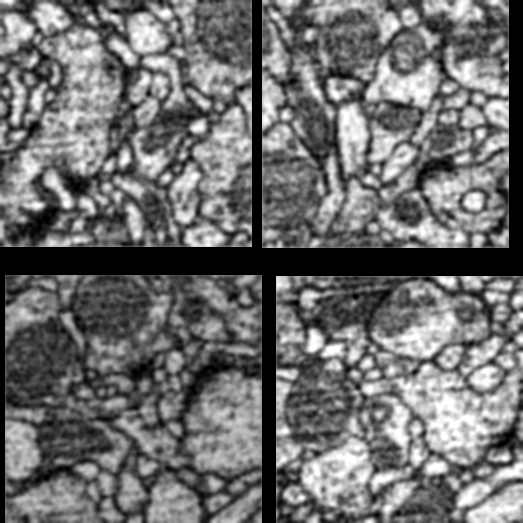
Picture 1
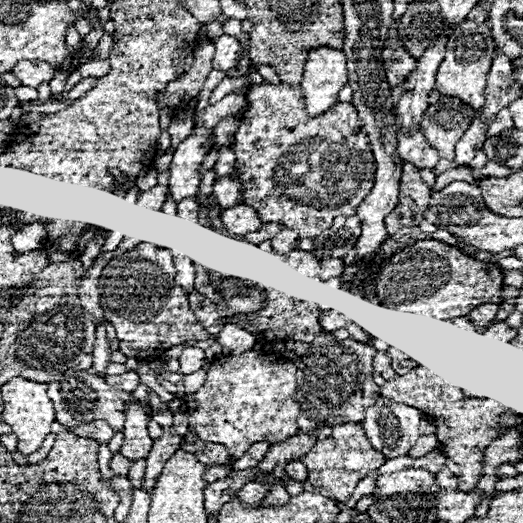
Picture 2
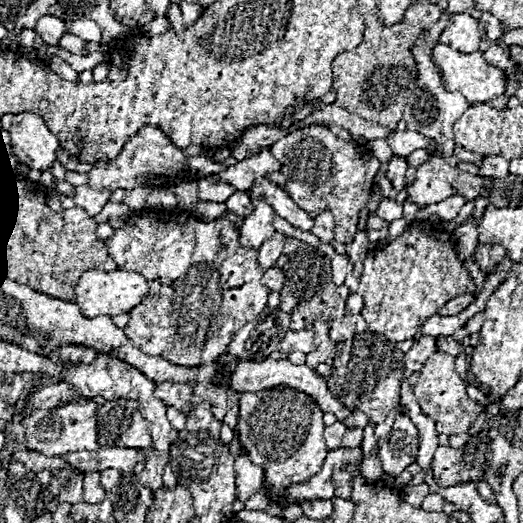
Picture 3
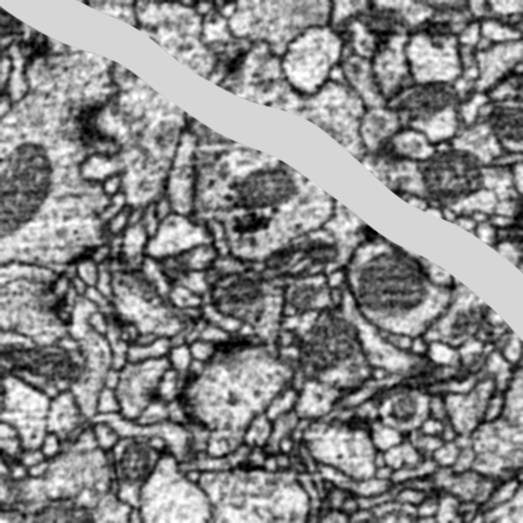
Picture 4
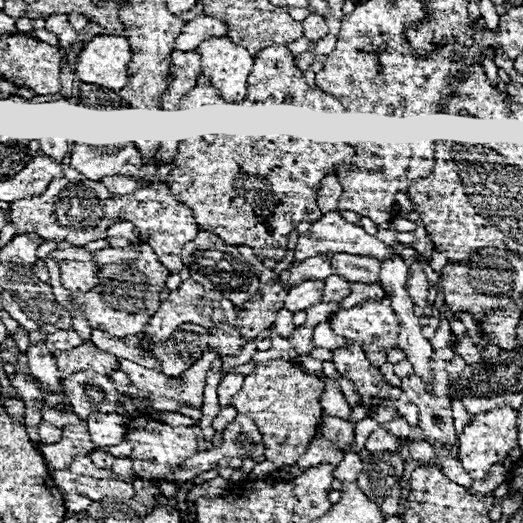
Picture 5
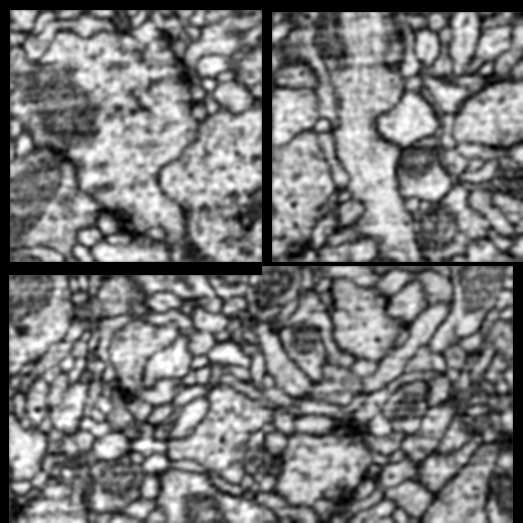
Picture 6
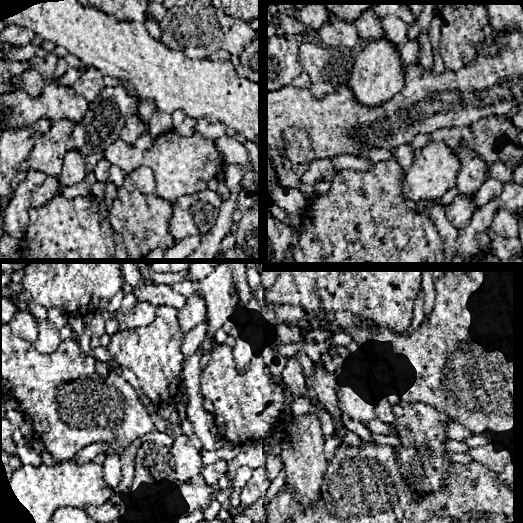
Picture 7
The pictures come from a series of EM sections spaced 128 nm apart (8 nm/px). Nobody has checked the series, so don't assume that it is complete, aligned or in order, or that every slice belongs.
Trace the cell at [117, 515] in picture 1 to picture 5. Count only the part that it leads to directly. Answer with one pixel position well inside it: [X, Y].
[420, 450]

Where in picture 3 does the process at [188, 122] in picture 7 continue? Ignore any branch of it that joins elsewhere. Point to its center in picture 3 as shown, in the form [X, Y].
[251, 477]

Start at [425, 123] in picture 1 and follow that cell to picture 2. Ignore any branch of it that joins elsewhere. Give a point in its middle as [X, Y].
[500, 90]

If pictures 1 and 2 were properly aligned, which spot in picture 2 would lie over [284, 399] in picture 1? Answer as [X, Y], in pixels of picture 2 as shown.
[293, 381]

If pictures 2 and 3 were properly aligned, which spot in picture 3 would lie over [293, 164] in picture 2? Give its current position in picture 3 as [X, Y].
[195, 286]

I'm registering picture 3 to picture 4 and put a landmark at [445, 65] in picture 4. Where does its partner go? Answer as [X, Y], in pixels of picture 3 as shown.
[76, 429]

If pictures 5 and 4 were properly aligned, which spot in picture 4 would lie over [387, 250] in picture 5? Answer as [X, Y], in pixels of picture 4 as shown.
[121, 249]

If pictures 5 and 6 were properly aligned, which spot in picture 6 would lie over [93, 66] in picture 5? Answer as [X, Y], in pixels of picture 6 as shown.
[431, 118]

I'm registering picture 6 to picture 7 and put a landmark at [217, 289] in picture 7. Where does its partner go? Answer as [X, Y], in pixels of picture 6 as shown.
[250, 353]

